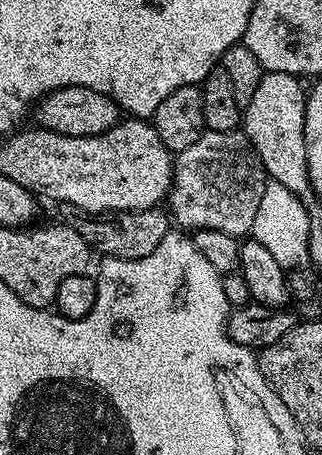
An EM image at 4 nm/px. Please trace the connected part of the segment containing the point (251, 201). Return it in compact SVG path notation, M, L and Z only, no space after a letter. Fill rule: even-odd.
M206 131L199 142L176 153L167 208L182 229L222 232L241 238L254 231L261 214L267 177L244 131ZM245 232L245 233L244 233Z

